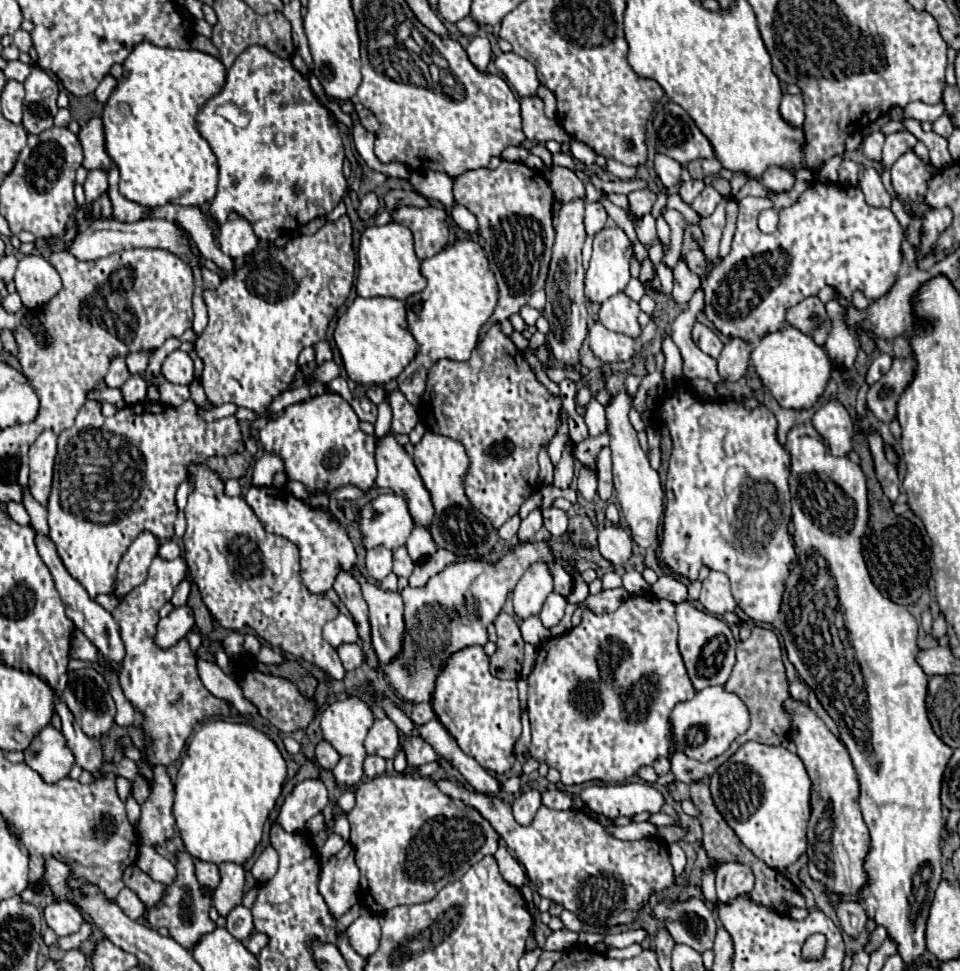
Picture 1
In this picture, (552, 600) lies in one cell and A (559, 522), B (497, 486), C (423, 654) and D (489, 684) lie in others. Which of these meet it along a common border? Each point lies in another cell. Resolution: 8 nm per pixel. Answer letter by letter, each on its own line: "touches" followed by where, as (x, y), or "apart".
A: apart
B: apart
C: touches (559, 593)
D: apart

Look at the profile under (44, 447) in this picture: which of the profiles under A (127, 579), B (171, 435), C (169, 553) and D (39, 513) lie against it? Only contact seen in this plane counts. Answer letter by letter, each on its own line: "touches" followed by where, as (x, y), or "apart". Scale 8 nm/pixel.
A: apart
B: touches (53, 471)
C: apart
D: touches (34, 498)

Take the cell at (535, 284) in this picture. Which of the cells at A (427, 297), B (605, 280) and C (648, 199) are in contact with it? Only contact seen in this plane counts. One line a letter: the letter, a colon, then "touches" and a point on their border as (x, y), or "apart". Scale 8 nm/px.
A: touches (496, 285)
B: apart
C: apart

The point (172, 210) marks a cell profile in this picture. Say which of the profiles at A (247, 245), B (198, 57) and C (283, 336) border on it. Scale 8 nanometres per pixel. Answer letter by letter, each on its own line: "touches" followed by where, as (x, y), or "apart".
A: touches (224, 252)
B: touches (174, 203)
C: touches (232, 270)

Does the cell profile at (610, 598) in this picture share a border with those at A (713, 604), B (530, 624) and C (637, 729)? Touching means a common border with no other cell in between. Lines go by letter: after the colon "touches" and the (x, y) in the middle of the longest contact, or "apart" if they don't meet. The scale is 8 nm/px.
A: apart
B: apart
C: touches (606, 612)

